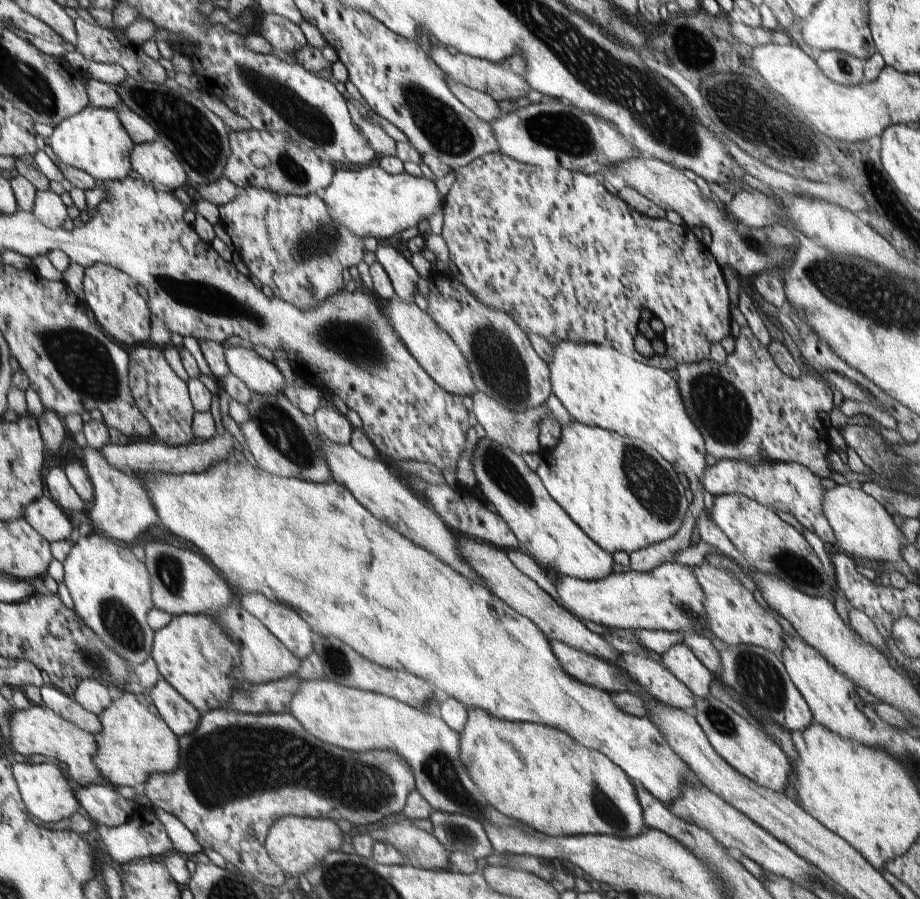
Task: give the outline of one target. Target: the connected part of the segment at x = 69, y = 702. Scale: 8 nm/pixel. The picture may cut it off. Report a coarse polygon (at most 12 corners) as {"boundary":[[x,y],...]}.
{"boundary":[[41,686],[43,706],[89,734],[99,718],[55,686]]}

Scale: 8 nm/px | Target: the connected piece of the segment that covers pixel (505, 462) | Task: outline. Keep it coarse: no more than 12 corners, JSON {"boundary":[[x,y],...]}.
{"boundary":[[483,438],[475,492],[521,552],[597,582],[613,558],[549,496],[519,454]]}

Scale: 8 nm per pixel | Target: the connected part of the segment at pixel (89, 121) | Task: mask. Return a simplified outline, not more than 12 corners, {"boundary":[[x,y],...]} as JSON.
{"boundary":[[89,104],[55,126],[55,164],[121,182],[135,144],[115,110]]}

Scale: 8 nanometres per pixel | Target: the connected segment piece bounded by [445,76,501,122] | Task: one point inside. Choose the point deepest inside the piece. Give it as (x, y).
(482, 105)

